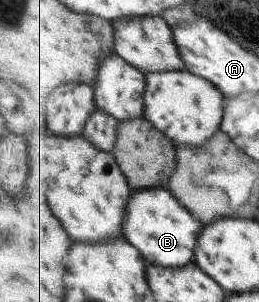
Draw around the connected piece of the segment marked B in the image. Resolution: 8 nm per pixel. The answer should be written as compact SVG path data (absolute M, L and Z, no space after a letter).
M135 188L125 214L123 234L139 248L148 264L183 268L196 262L197 238L203 226L203 220L183 206L169 188Z

